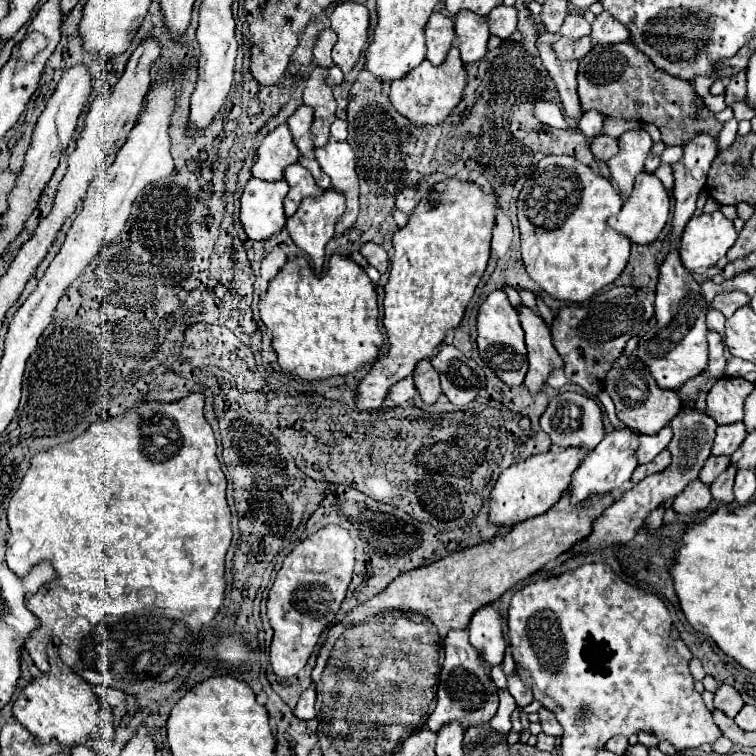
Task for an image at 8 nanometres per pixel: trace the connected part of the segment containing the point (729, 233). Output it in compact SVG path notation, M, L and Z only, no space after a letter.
M720 211L692 217L682 233L680 257L686 269L708 269L736 243L738 231Z

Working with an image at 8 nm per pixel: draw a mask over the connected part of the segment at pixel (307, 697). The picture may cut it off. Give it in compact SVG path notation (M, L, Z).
M310 687L310 689L306 689L306 691L300 695L298 705L296 705L296 709L294 709L294 715L300 717L300 719L314 719L314 717L316 717L314 703L316 703L316 691Z

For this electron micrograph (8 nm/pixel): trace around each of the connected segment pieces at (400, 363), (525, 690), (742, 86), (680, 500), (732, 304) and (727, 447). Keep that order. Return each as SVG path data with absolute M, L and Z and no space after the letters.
M448 177L434 185L416 209L412 211L408 223L394 233L394 259L390 263L390 279L384 287L384 329L388 335L388 351L374 363L370 373L360 381L358 393L356 393L356 405L358 409L378 409L388 393L388 389L398 383L400 379L408 377L416 363L422 359L432 359L436 355L436 347L442 345L442 339L446 333L454 327L458 327L466 305L470 303L476 285L480 283L484 269L490 259L490 241L492 241L492 229L496 225L496 195L484 193L484 189L466 179Z
M516 669L512 671L512 675L508 675L508 691L516 699L518 705L530 705L534 701L534 695L532 695L530 687L524 685L524 681L518 677Z
M744 71L730 77L724 97L726 97L726 105L732 105L732 103L742 101L746 97L746 73Z
M692 481L684 493L680 493L680 497L676 497L674 501L674 511L680 515L696 515L700 511L704 511L712 501L710 489L702 483L702 481Z
M722 293L720 297L716 297L716 301L712 305L716 305L716 309L720 309L724 315L734 315L734 311L742 305L748 305L750 299L744 297L742 293Z
M732 423L732 425L722 425L716 429L716 439L712 445L714 455L732 455L742 441L746 439L746 429L744 423Z

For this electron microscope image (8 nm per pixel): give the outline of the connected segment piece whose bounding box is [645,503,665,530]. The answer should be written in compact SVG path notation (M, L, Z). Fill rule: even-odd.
M664 504L654 510L646 519L645 523L648 529L657 530L663 524L665 509Z

